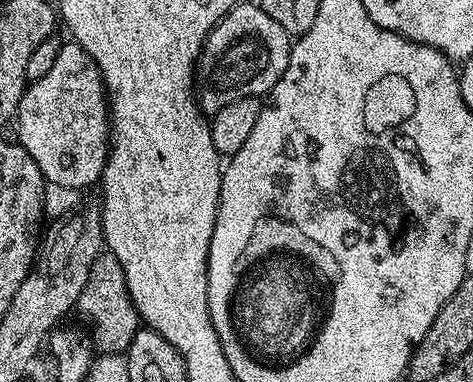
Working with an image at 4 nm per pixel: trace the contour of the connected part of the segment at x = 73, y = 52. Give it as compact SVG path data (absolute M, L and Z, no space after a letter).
M70 40L62 45L52 69L38 82L31 82L22 94L16 111L18 135L16 141L36 160L43 178L51 187L67 186L70 190L82 190L99 181L106 167L108 149L108 99L102 74L88 52L77 42Z

